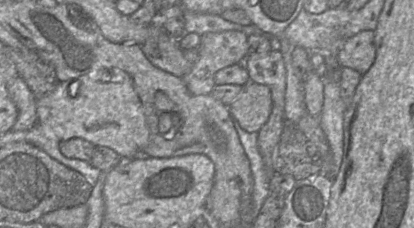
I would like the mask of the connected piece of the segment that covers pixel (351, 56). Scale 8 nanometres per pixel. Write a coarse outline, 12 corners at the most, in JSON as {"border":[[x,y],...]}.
{"border":[[375,31],[347,41],[338,61],[365,75],[376,57]]}

